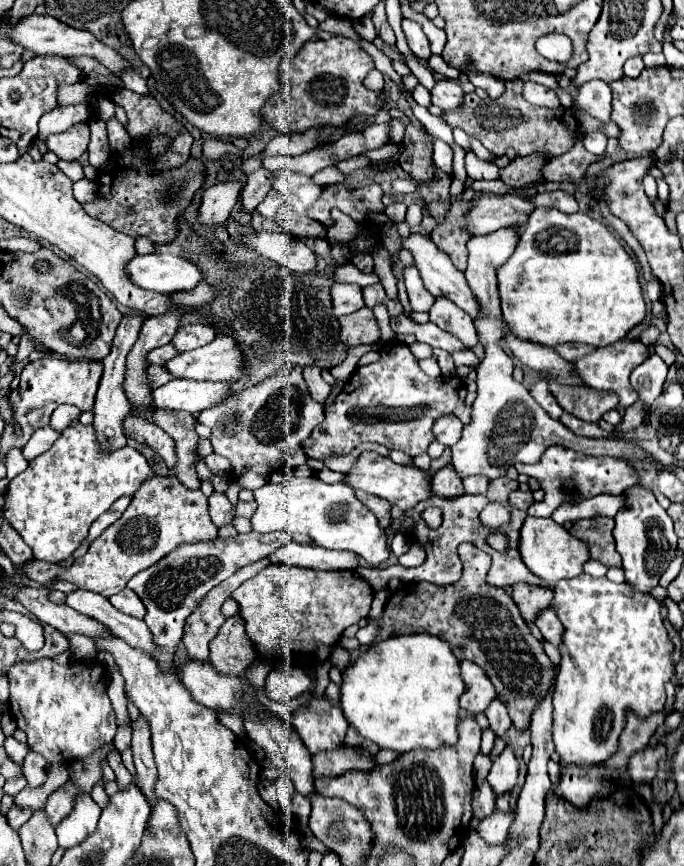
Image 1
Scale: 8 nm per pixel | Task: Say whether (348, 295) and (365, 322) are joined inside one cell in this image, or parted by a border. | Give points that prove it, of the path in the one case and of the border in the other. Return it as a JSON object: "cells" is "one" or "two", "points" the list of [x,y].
{"cells":"two","points":[[339,319],[342,316],[352,314],[352,312],[357,312],[358,310],[360,310],[360,308],[363,308],[365,306]]}

